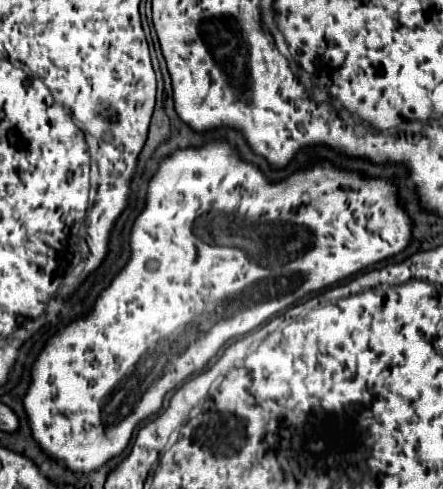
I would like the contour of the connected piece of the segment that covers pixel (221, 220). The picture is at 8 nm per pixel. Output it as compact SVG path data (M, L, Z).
M209 142L209 144L207 144L207 146L203 146L203 148L177 150L173 156L169 156L169 158L165 158L165 160L161 162L161 166L159 166L157 174L155 174L155 176L153 176L153 180L149 182L149 190L147 190L147 206L145 206L143 214L139 214L139 218L135 220L133 230L131 230L131 250L133 250L133 256L130 257L127 265L125 265L121 270L122 273L118 273L117 278L111 282L111 286L109 286L109 288L107 288L107 290L97 298L93 312L91 312L89 316L85 316L85 318L79 318L77 322L73 322L73 324L69 324L65 330L61 330L57 336L53 336L53 338L47 342L47 346L43 348L41 356L37 358L37 362L33 364L33 382L31 382L31 386L29 386L27 396L25 396L25 410L27 410L27 416L29 416L29 420L31 420L33 438L39 442L39 446L43 448L43 452L47 452L49 456L53 456L53 458L57 458L57 460L65 462L65 464L67 464L67 468L71 468L71 470L75 470L75 472L89 472L89 470L97 470L97 468L99 468L99 466L103 466L109 458L119 456L119 454L127 448L127 444L129 444L129 440L131 440L131 434L133 434L135 426L137 426L143 418L151 416L153 412L157 412L157 410L161 408L161 404L163 404L163 396L165 396L169 390L173 390L175 386L179 386L179 384L181 384L189 374L193 374L193 372L201 372L201 370L207 366L207 362L209 362L211 358L215 358L219 355L225 345L232 341L231 338L242 337L243 334L251 332L253 328L257 328L257 326L265 324L271 316L275 316L277 312L281 312L281 310L285 310L287 306L295 304L297 300L305 298L307 294L311 294L311 292L319 292L319 290L325 290L325 288L329 288L329 286L331 286L331 284L335 284L335 282L341 282L341 280L345 280L345 278L349 278L349 276L353 276L353 274L357 274L357 272L361 272L361 270L365 270L365 268L369 268L369 266L373 266L373 264L377 264L377 262L381 262L381 260L385 260L385 258L389 258L389 256L393 256L393 254L399 254L401 250L405 250L405 248L407 248L409 240L411 240L411 220L409 220L407 212L405 212L405 210L399 206L399 202L397 202L397 186L395 186L395 180L363 178L361 174L355 174L355 172L341 172L341 170L333 168L331 164L315 164L315 166L313 166L313 168L309 168L309 170L295 172L289 180L283 180L283 182L273 184L273 182L269 182L269 180L263 176L263 172L261 172L261 170L257 170L255 166L251 166L251 164L247 164L247 162L241 162L241 160L239 160L239 156L231 150L231 146L229 146L227 142Z

